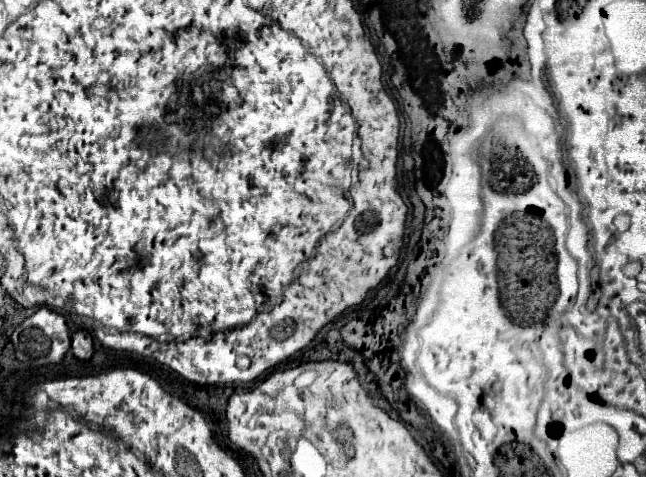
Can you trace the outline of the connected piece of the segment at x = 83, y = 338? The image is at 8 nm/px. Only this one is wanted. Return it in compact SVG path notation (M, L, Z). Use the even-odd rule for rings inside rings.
M78 330L70 336L70 342L72 342L72 352L76 358L80 360L90 360L94 348L92 348L92 336L86 332L86 330Z

